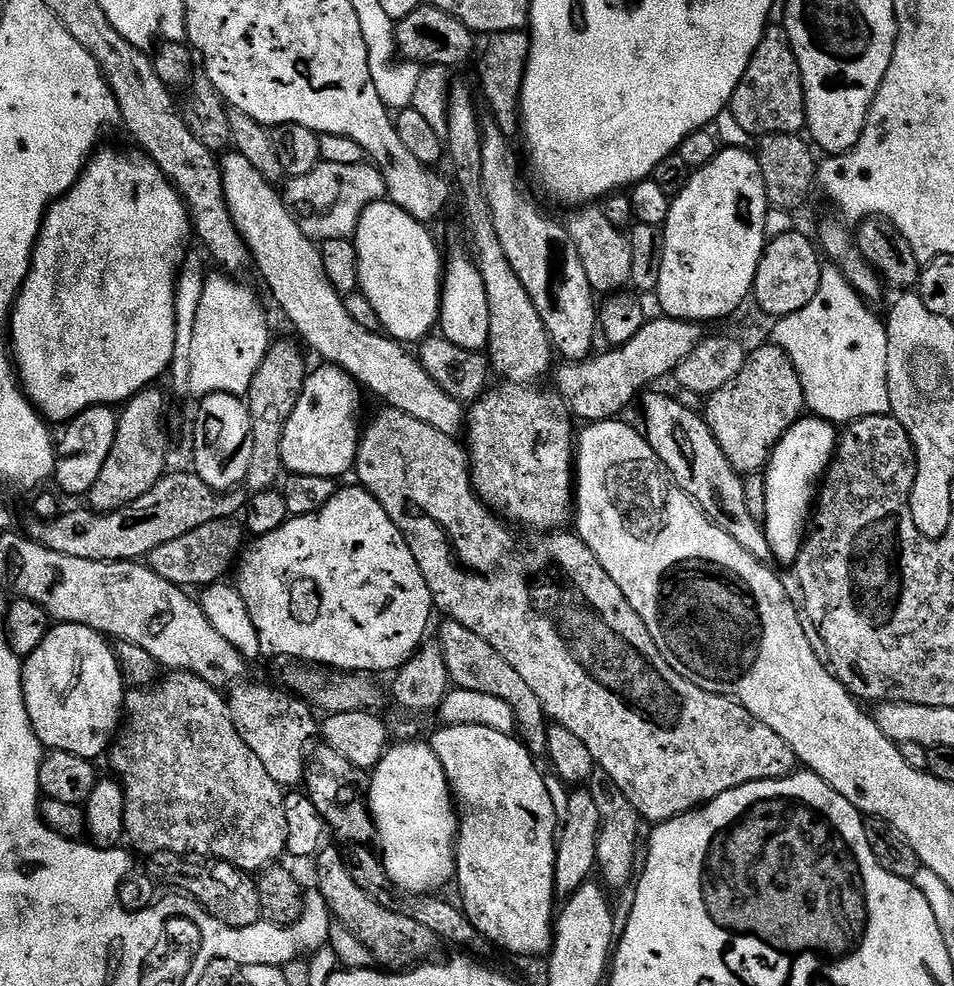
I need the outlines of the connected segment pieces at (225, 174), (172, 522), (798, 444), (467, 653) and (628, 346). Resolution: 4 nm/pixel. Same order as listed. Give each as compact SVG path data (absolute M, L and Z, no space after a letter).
M235 150L220 160L220 173L230 218L234 218L234 226L248 247L251 263L254 268L256 264L285 318L296 327L299 339L324 359L321 361L350 374L361 389L369 388L378 399L385 400L387 407L410 414L410 418L418 418L418 422L426 422L426 426L434 426L442 434L459 437L466 424L465 405L452 400L403 343L380 332L368 332L363 324L350 318L344 297L338 295L334 286L330 286L330 278L326 278L317 241L302 234L300 223L292 217L277 185Z
M195 471L171 472L161 476L160 481L150 491L142 494L142 498L121 508L119 512L93 514L91 511L88 513L64 510L53 520L29 519L27 535L54 550L54 554L70 558L86 558L94 562L140 562L158 546L166 546L166 542L174 542L174 538L182 538L182 534L190 534L190 530L198 530L198 526L206 526L206 522L231 520L243 513L246 507L246 496L243 491L216 492L210 486L206 486L206 482L202 482L202 478L198 478Z
M811 414L805 415L797 424L790 426L790 430L786 430L784 437L776 443L764 472L766 514L762 521L775 563L795 565L810 527L818 485L823 481L828 465L836 455L837 443L837 425Z
M448 618L443 622L445 624L440 628L438 643L444 651L449 681L458 688L502 698L502 702L506 702L506 706L514 710L519 727L528 731L528 736L532 739L531 751L543 753L548 743L548 734L544 707L542 702L538 702L538 694L530 690L529 684L518 675L518 670L514 670L514 666L510 666L510 662L506 662L506 658L502 658L502 654L498 654L498 650L494 650L490 642L486 642L486 638L474 634L474 630L466 630L466 626L462 626L457 620Z
M661 315L660 320L649 319L630 338L630 342L613 347L612 352L593 355L579 362L564 362L555 369L555 391L564 399L569 412L577 421L595 422L597 420L617 419L632 404L632 399L639 397L655 380L663 376L671 377L676 367L705 339L699 323L691 320L672 320L669 316Z

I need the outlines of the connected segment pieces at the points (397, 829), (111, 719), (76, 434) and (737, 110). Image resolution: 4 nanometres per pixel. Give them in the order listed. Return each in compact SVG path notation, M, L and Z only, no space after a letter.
M395 743L392 747L389 747L388 751L384 753L384 757L377 762L375 769L370 776L370 783L368 786L368 806L372 814L372 820L376 824L378 844L381 844L381 846L384 847L384 852L382 851L382 861L384 864L384 870L387 872L389 878L396 884L397 888L404 889L406 892L436 894L440 892L438 890L443 884L449 883L451 885L456 875L456 837L460 831L458 809L452 799L452 787L448 785L446 770L442 770L442 762L438 762L438 754L434 754L431 743L404 743L408 744L396 745Z
M57 623L49 627L46 638L34 654L22 660L22 694L26 702L26 714L34 726L45 749L53 752L69 752L95 761L109 751L110 745L122 724L126 687L120 673L113 645L100 633L81 624Z
M101 406L88 408L82 414L78 414L73 420L68 421L66 427L61 431L65 431L61 436L59 433L56 444L54 484L57 484L55 487L65 497L67 497L66 495L87 497L94 482L98 482L98 474L102 474L102 466L106 466L106 458L110 458L117 427L117 413L111 407Z
M783 26L765 28L762 42L758 42L750 66L746 66L746 74L742 74L742 82L734 90L730 109L735 121L753 138L774 134L794 136L805 131L808 119L804 83L798 58L794 58L788 31Z

